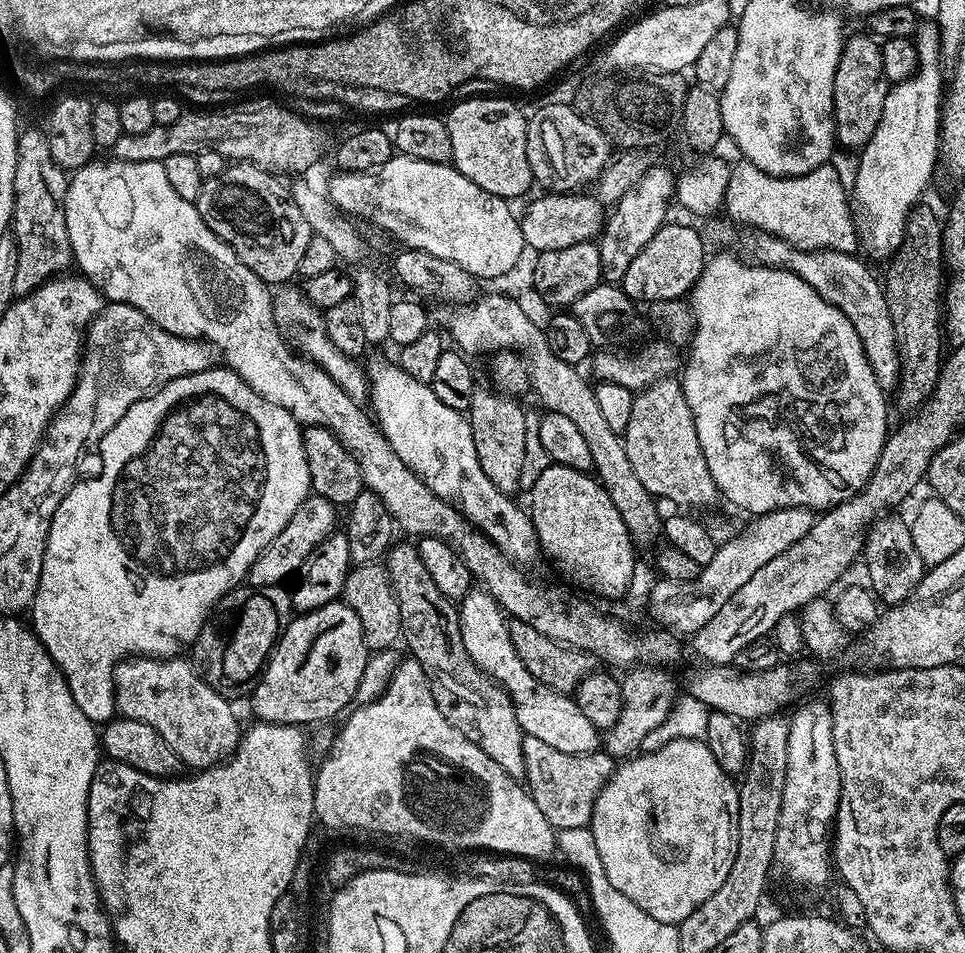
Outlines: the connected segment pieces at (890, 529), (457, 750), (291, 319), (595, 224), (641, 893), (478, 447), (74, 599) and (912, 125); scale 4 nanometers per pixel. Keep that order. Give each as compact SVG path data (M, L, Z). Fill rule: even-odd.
M888 514L877 519L868 529L868 539L864 542L862 553L863 563L868 563L868 580L872 583L877 598L881 600L881 605L884 606L901 604L916 590L926 571L922 554L918 554L918 546L914 546L911 527L892 515L896 514Z
M405 658L400 665L392 672L392 681L384 688L384 693L377 700L372 700L369 704L364 704L361 708L351 709L352 717L340 728L340 733L336 736L336 749L324 760L321 768L317 767L314 772L314 806L316 807L314 816L328 828L361 828L364 832L376 832L372 834L383 834L385 837L403 836L411 838L416 842L423 842L428 846L435 846L437 849L445 850L487 850L492 854L503 854L508 858L523 858L529 862L535 860L548 860L553 855L557 855L556 847L557 829L546 822L546 817L542 815L542 810L534 806L534 798L528 793L527 787L522 786L521 781L515 776L506 774L490 754L485 754L466 738L446 718L442 718L442 710L434 702L434 694L430 682L426 678L426 670L411 658Z
M280 286L275 289L272 298L272 309L276 312L276 326L284 333L284 339L299 355L309 359L313 364L331 374L344 387L351 400L360 402L369 395L370 385L363 367L359 368L357 361L351 356L342 354L334 342L328 337L328 327L324 321L324 313L315 308L310 298L305 296L299 287Z
M540 194L537 200L529 199L524 213L519 213L520 229L525 245L539 254L550 250L562 250L566 246L583 244L599 237L605 225L606 208L595 195L580 194ZM556 195L556 196L548 196ZM604 208L605 210L604 210Z
M703 739L670 741L656 752L625 759L598 794L590 825L606 878L634 906L642 906L650 918L658 918L663 924L680 925L726 882L726 874L734 866L739 797L737 781L718 766Z
M477 387L471 406L466 413L468 425L474 438L474 450L478 454L478 466L498 490L509 494L521 491L522 462L526 450L526 430L530 420L524 417L520 409L521 401L503 392L497 392L491 387Z
M217 366L210 370L202 370L198 374L186 374L182 378L174 378L174 382L162 386L151 396L134 402L134 406L130 406L130 410L126 410L126 414L122 414L122 418L118 418L118 422L114 422L112 429L104 433L98 445L99 452L100 473L97 476L90 477L89 480L82 481L83 479L81 479L79 482L73 483L68 493L62 498L58 510L54 510L54 518L50 522L50 534L42 558L42 574L38 578L38 590L34 594L30 605L30 613L32 612L30 627L42 642L44 649L50 654L50 658L54 658L54 662L62 670L62 674L70 686L70 694L74 694L74 702L78 702L78 710L82 710L82 714L86 714L86 718L90 718L93 724L103 726L117 715L115 700L116 665L120 661L131 657L176 658L187 653L193 642L198 638L202 626L211 617L218 601L247 577L250 566L254 566L254 562L260 557L262 550L266 550L266 546L270 546L270 542L274 542L274 538L278 538L278 534L282 534L282 530L286 530L286 522L290 522L290 518L294 518L294 510L298 510L298 506L302 506L302 502L309 496L312 483L310 482L310 470L306 466L301 425L297 424L295 418L286 410L282 410L282 406L278 406L274 402L266 402L266 398L254 394L254 390L250 390L250 386L246 386L246 382L242 382L242 378L238 378L238 374L234 374L232 369L227 366Z
M928 22L928 24L921 23L916 29L916 35L914 37L914 43L918 50L918 66L916 72L910 78L906 78L900 84L893 84L888 89L886 94L886 106L882 110L882 118L878 122L878 130L874 130L874 134L870 138L870 142L864 145L862 151L859 153L860 165L856 168L856 181L850 184L850 196L851 206L854 213L854 225L858 233L859 243L862 248L865 248L872 256L884 256L884 258L891 257L893 252L898 250L898 246L902 242L902 234L906 230L906 222L908 216L912 212L912 209L917 204L921 203L924 191L928 188L928 183L932 180L932 175L936 172L936 164L938 168L938 161L941 159L940 154L940 121L942 119L942 95L944 92L944 81L942 82L942 76L940 74L940 66L942 66L942 59L939 46L939 28L934 22Z

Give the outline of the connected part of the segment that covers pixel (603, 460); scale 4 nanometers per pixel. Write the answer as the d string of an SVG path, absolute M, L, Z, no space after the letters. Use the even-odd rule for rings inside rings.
M481 295L479 298L472 301L471 304L458 304L447 309L448 317L445 318L444 324L448 327L447 335L450 337L452 335L452 340L457 349L465 354L473 354L472 352L482 351L485 354L491 353L493 350L507 350L510 352L518 352L520 353L520 357L524 360L524 365L526 366L526 370L528 371L528 382L531 388L531 391L534 393L537 392L540 395L540 400L545 405L543 406L549 412L557 412L558 414L566 414L566 418L570 418L570 422L574 422L574 426L578 426L578 430L582 434L582 438L586 438L586 446L590 446L590 454L592 455L592 468L594 469L595 475L598 477L601 484L607 488L608 493L610 494L610 498L614 502L614 506L618 506L618 514L622 514L622 522L626 522L626 530L630 533L633 538L633 541L637 545L640 544L652 544L657 539L658 541L662 536L662 512L659 512L656 509L657 501L648 493L646 490L646 486L642 486L642 482L638 482L638 474L634 474L634 466L630 466L630 458L626 458L626 450L624 449L624 442L621 436L618 434L614 434L614 430L610 430L610 425L606 423L606 418L602 414L602 409L598 406L598 398L596 397L596 389L590 383L588 385L589 377L585 375L583 376L580 373L581 369L577 367L575 364L567 364L566 362L562 362L562 358L558 358L554 354L554 350L550 350L550 342L546 342L546 334L544 333L543 327L538 323L535 324L534 321L528 317L528 312L523 308L522 305L519 304L516 300L511 300L508 296L484 296Z

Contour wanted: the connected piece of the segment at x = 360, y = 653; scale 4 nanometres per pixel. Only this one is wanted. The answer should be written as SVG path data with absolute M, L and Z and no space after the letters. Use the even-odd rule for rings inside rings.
M335 600L318 610L299 613L283 625L272 655L268 657L262 675L251 689L255 719L266 724L305 726L304 724L320 724L323 720L338 715L344 707L347 709L353 703L351 700L355 698L356 691L364 680L368 659L370 653L362 638L362 622L358 622L358 614L354 614L348 604Z

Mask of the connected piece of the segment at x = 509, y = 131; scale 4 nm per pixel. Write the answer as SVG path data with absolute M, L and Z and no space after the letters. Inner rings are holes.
M472 96L469 100L458 101L449 110L446 123L452 167L466 174L470 182L482 186L482 190L506 201L515 201L515 196L529 195L528 187L533 187L534 181L526 158L528 116L520 113L518 105L500 96Z

